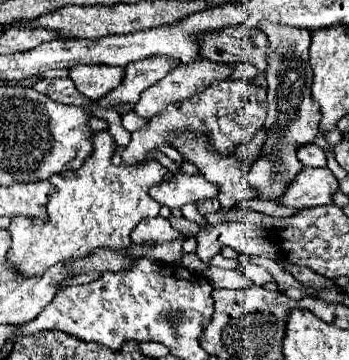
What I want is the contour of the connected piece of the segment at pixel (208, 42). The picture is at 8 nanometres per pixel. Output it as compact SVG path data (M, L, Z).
M229 26L201 36L201 56L219 64L249 62L259 70L265 70L269 64L269 42L257 28Z

